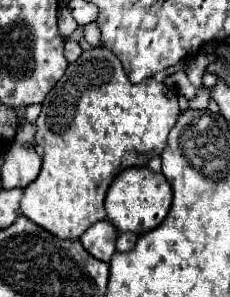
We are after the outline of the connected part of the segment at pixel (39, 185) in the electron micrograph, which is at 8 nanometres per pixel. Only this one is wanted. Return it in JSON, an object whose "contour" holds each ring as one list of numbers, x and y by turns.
{"contour":[[94,47,84,51,74,63,68,65,62,79,46,95,42,113,34,121,34,143,44,149,40,175,24,189,20,203,22,215,50,231,60,239,78,239,92,223,106,217,104,197,114,177,128,167,142,167,166,147,166,137,180,115,178,95,162,81,144,79,142,83,130,83,122,69,122,63,112,51]]}

